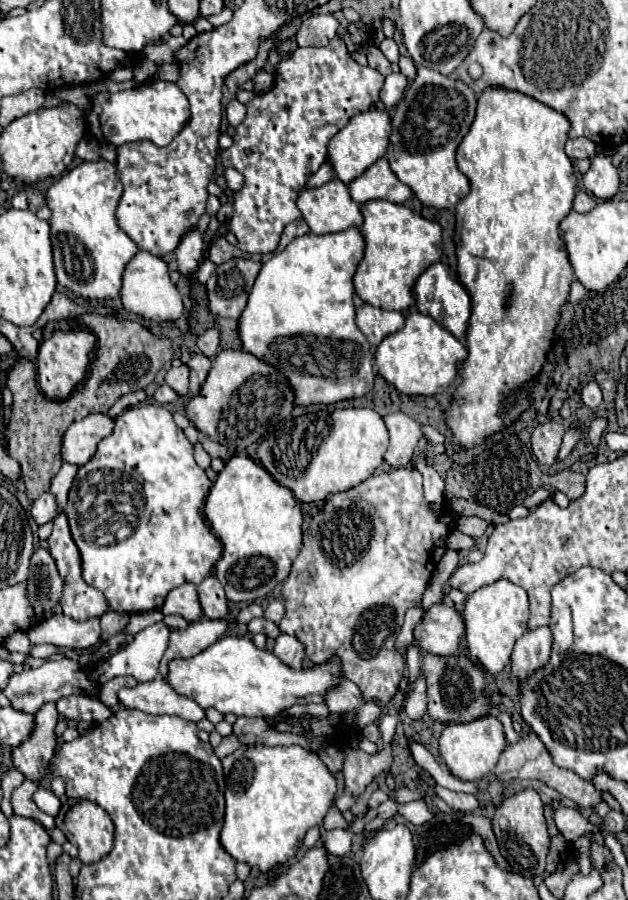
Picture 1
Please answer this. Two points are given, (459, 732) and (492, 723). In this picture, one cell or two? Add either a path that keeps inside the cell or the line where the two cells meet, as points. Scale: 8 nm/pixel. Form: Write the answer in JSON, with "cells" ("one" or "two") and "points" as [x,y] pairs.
{"cells":"one","points":[[476,726]]}

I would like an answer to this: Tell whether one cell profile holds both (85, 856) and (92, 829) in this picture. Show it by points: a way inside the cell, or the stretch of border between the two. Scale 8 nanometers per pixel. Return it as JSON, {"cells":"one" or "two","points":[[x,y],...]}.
{"cells":"one","points":[[96,847]]}

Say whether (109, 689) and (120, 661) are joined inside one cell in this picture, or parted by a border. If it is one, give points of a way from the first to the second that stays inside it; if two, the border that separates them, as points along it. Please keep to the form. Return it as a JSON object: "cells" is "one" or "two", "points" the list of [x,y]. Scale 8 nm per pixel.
{"cells":"two","points":[[97,690],[101,688],[102,683],[105,683],[106,681],[109,681],[110,679],[113,679],[117,676],[132,676],[137,681],[137,683]]}

